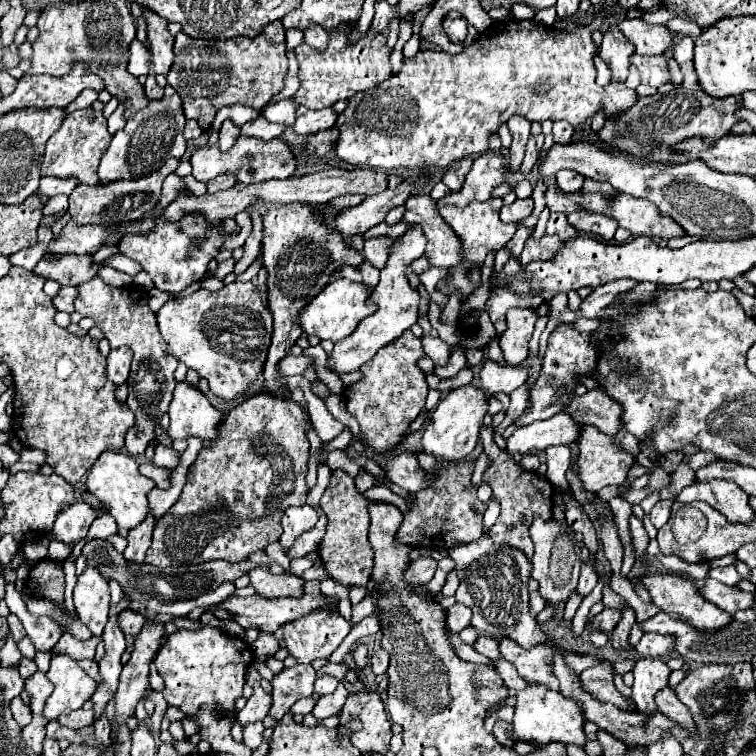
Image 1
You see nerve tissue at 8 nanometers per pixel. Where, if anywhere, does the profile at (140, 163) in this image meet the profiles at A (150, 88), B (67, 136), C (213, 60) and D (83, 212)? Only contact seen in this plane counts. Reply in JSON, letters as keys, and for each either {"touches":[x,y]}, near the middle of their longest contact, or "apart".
{"A":{"touches":[160,97]},"B":{"touches":[101,158]},"C":{"touches":[180,98]},"D":{"touches":[143,176]}}

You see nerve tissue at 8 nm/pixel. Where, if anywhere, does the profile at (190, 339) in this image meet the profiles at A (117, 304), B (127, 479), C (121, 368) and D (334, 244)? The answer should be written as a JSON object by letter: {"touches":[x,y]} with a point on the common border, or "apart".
{"A":{"touches":[164,340]},"B":"apart","C":"apart","D":{"touches":[270,337]}}

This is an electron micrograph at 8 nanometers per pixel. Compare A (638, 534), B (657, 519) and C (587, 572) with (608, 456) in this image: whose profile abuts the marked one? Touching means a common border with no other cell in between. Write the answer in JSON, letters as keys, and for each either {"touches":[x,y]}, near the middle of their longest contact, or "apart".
{"A":"apart","B":"apart","C":"apart"}

